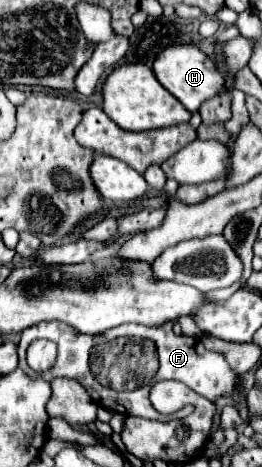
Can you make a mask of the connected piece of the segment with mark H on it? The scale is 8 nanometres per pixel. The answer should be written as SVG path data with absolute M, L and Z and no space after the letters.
M174 45L174 47L166 47L166 51L158 53L154 63L152 63L152 71L158 79L158 83L162 83L164 89L168 89L190 113L198 111L198 107L214 97L216 93L220 93L224 89L224 79L218 73L214 61L202 53L196 45Z

